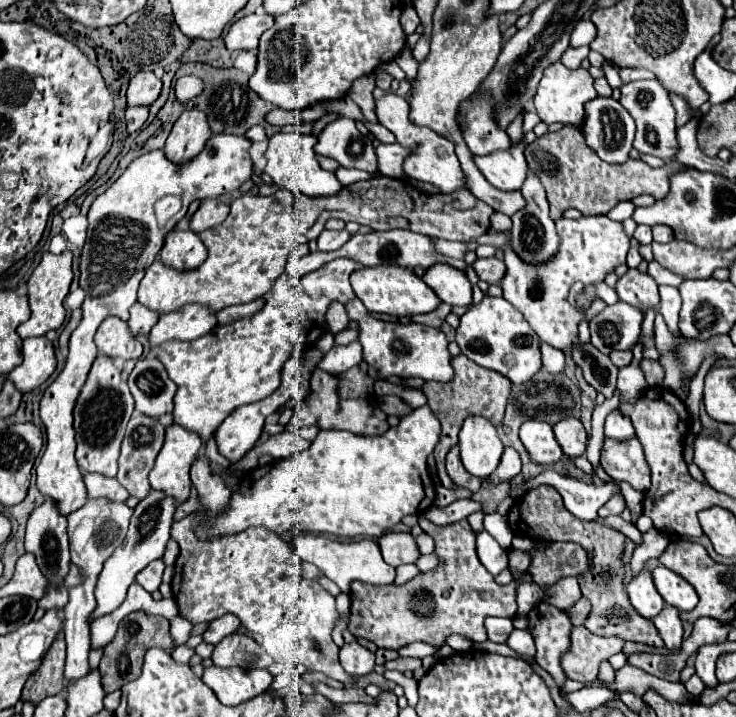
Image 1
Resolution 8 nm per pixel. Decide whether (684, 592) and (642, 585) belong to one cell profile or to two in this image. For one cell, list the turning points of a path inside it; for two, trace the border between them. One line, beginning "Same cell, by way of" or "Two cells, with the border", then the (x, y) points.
Two cells, with the border (651, 573), (654, 580), (654, 585), (656, 586), (658, 593), (660, 593), (662, 599), (664, 599), (664, 601), (666, 601), (667, 604)

